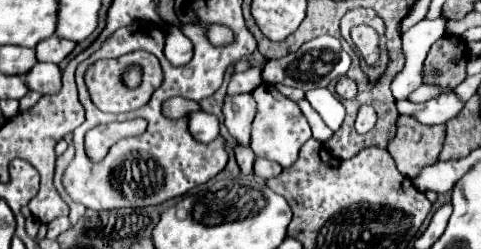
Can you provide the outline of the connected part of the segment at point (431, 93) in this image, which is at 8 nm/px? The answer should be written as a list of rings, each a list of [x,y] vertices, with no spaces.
[[[422,85],[410,95],[410,101],[428,101],[428,99],[438,97],[440,93],[450,93],[450,91],[452,91],[450,87],[444,89],[444,87],[438,87],[438,85]]]

